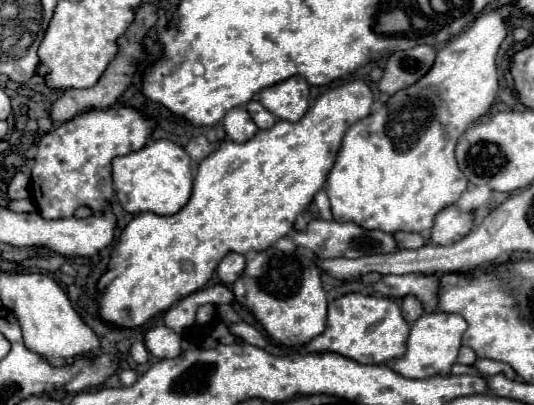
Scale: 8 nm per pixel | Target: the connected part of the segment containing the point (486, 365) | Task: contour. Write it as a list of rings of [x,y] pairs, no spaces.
[[[477,359],[473,367],[475,367],[481,375],[487,375],[487,377],[499,375],[499,373],[505,375],[505,377],[509,377],[509,379],[515,379],[515,377],[517,377],[517,373],[515,373],[507,363],[493,361],[493,359]]]

